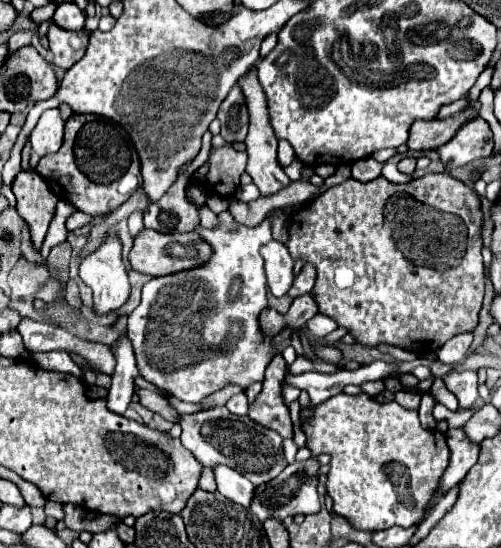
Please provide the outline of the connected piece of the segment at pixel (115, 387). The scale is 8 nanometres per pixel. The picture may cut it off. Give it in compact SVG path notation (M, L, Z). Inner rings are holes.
M119 335L119 341L117 341L117 347L113 349L113 353L117 359L117 367L111 377L113 379L111 389L107 393L107 409L123 415L131 403L133 389L135 389L135 377L139 375L139 369L135 365L131 341L127 339L127 335Z

